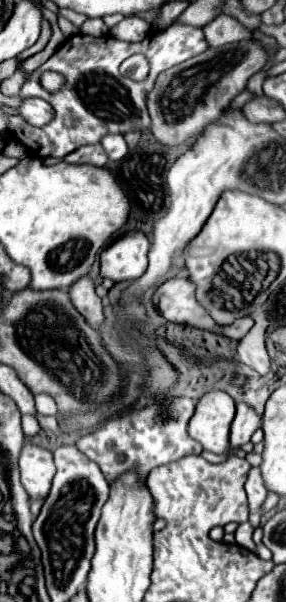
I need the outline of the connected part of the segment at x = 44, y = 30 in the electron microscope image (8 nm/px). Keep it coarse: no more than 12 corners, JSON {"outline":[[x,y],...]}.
{"outline":[[47,18],[41,24],[39,40],[27,50],[21,52],[19,58],[29,58],[35,52],[41,52],[53,30]]}

